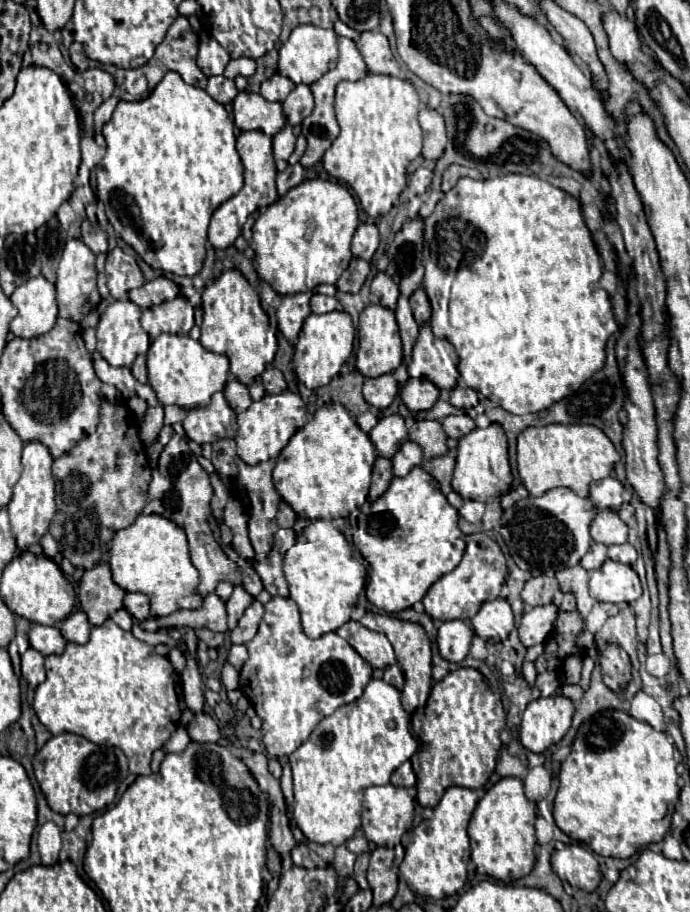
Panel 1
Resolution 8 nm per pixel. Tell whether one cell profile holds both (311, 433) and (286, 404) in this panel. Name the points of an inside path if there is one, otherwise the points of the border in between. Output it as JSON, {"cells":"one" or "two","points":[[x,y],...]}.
{"cells":"two","points":[[275,461],[280,456],[280,452],[290,442],[290,438],[307,424],[309,418]]}

